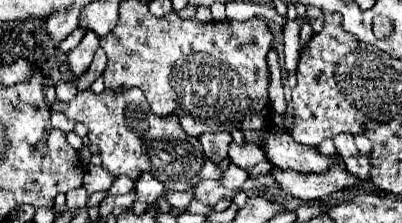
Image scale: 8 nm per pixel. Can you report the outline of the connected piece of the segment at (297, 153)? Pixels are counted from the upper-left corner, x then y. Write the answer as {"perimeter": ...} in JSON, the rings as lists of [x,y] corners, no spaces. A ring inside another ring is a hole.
{"perimeter":[[[289,133],[267,135],[267,141],[261,141],[265,155],[279,169],[295,169],[301,173],[325,173],[339,155],[323,155],[317,147],[299,145]]]}

